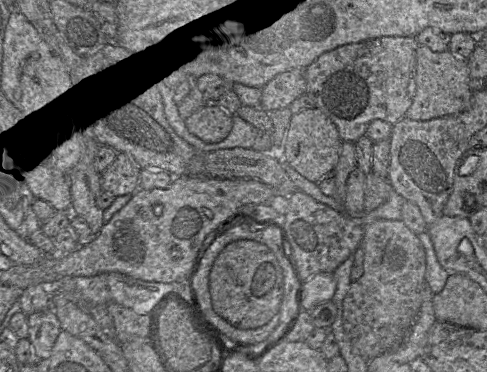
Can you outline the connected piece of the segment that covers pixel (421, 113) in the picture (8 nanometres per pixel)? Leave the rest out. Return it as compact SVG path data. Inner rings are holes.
M419 45L415 55L414 81L416 90L405 117L411 120L430 120L453 115L468 109L471 100L469 67L466 59L453 55L449 50L433 51Z

